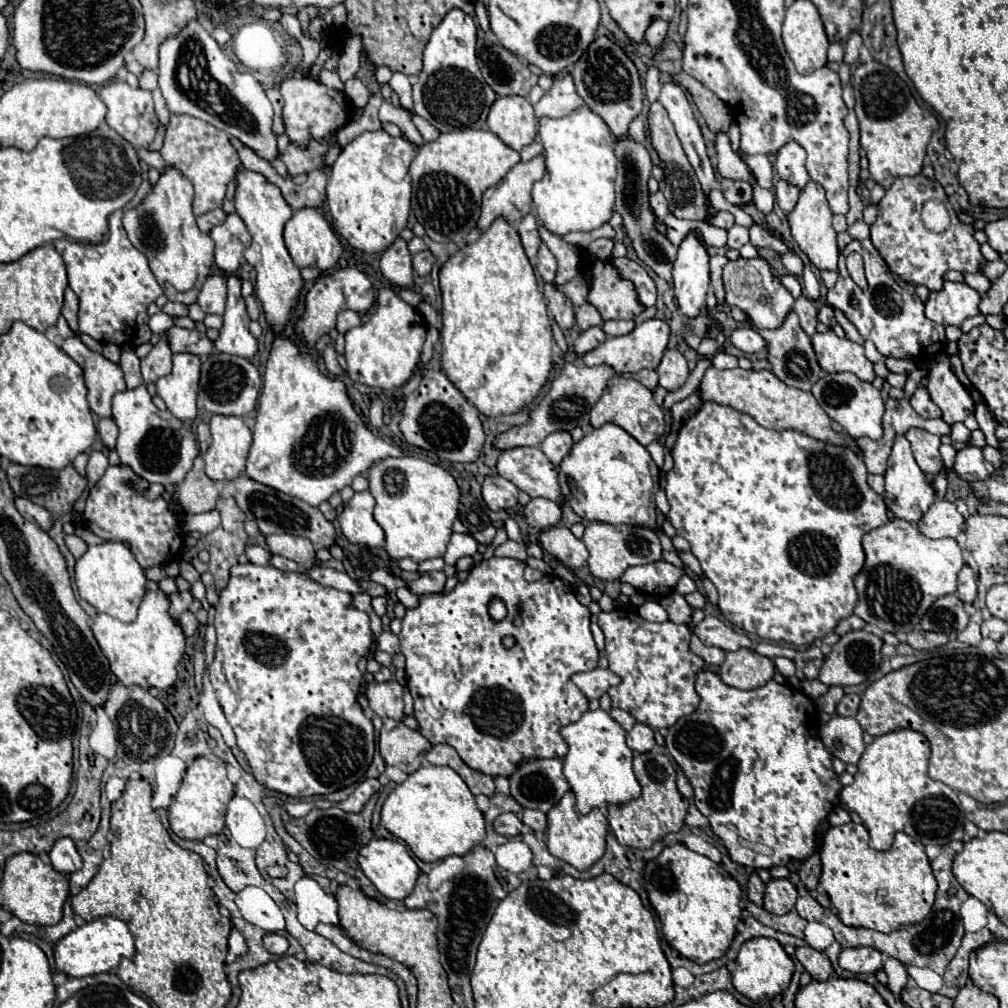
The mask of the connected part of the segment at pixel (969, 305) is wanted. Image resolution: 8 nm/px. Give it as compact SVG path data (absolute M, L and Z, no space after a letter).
M945 281L945 287L941 291L931 291L929 299L925 303L925 317L939 323L939 325L961 325L967 317L973 317L979 313L979 293L971 289L967 283L953 283Z

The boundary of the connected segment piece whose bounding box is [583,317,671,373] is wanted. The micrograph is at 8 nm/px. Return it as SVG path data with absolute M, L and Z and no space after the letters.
M647 319L643 321L641 325L637 325L631 333L623 335L623 337L609 337L605 343L601 343L597 349L589 351L585 357L583 357L583 363L585 365L611 365L615 371L619 373L633 373L633 371L641 371L641 369L655 369L667 349L667 343L669 343L669 335L671 335L671 329L669 325L663 321L663 319Z

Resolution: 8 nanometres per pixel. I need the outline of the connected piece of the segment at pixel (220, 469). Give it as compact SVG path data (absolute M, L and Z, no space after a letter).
M213 415L209 421L213 443L205 453L205 473L215 479L235 479L245 471L253 433L241 417Z

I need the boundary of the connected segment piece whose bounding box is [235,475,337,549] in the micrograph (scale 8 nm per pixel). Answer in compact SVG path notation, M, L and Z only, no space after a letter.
M241 475L237 479L235 485L235 501L239 505L239 509L247 515L247 519L255 519L259 525L259 531L267 537L267 535L275 535L275 533L289 533L289 535L299 535L299 537L307 537L315 549L331 549L337 541L337 533L331 521L327 521L321 511L317 507L307 505L301 499L289 497L281 491L275 491L267 485L261 485L245 475Z

